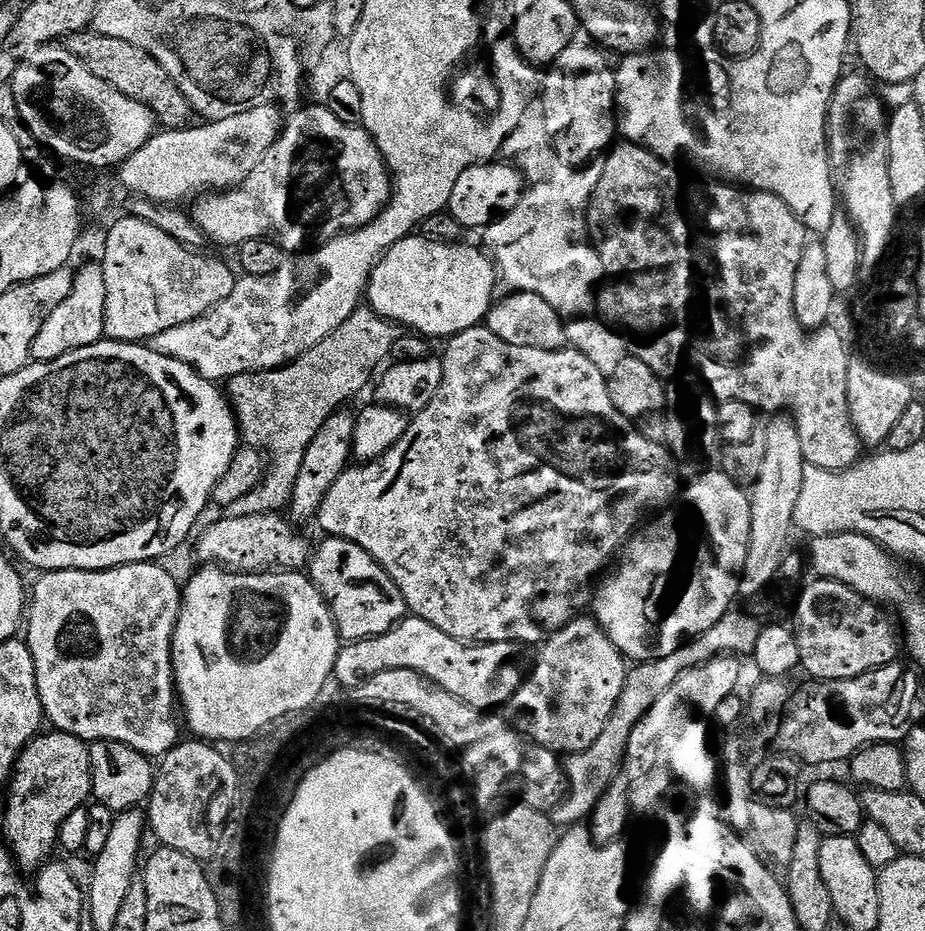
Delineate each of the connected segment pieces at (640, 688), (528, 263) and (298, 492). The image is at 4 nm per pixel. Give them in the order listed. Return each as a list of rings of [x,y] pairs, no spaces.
[[[729,611],[728,615],[720,619],[714,627],[674,650],[674,654],[666,654],[666,658],[657,660],[645,660],[629,667],[628,677],[622,686],[622,694],[618,698],[618,706],[614,706],[614,714],[610,714],[610,722],[606,722],[602,735],[595,740],[594,746],[581,752],[573,752],[563,761],[566,795],[550,812],[557,829],[567,830],[591,817],[596,803],[604,796],[604,791],[612,784],[612,777],[619,773],[620,766],[624,763],[626,746],[630,742],[634,726],[638,726],[640,719],[647,714],[650,706],[654,706],[654,702],[658,702],[660,695],[670,690],[674,682],[678,682],[680,675],[725,654],[735,654],[744,658],[747,652],[748,655],[755,653],[758,634],[762,627],[761,621],[747,611],[736,611]]]
[[[540,102],[529,105],[519,126],[508,135],[506,142],[501,146],[499,155],[507,163],[515,164],[528,183],[518,206],[505,212],[500,219],[493,220],[486,229],[489,244],[487,247],[498,261],[498,272],[502,277],[503,287],[505,284],[508,290],[533,292],[546,298],[546,302],[550,302],[550,306],[554,306],[554,310],[558,310],[558,314],[567,321],[568,344],[586,354],[586,358],[590,358],[590,362],[594,362],[594,366],[598,366],[598,370],[602,370],[604,376],[614,374],[618,362],[622,362],[622,358],[630,355],[624,337],[599,319],[576,320],[579,316],[586,315],[591,308],[593,311],[594,293],[602,280],[602,262],[588,235],[588,203],[593,190],[598,186],[598,178],[602,178],[603,163],[589,162],[583,166],[562,163],[546,134],[544,106]]]
[[[337,410],[314,434],[314,442],[306,450],[306,458],[302,458],[302,470],[298,470],[298,480],[294,482],[292,500],[288,503],[286,512],[291,523],[304,526],[307,520],[316,520],[316,512],[322,504],[326,490],[341,476],[345,468],[349,467],[352,455],[352,435],[354,434],[355,415],[348,410]]]

